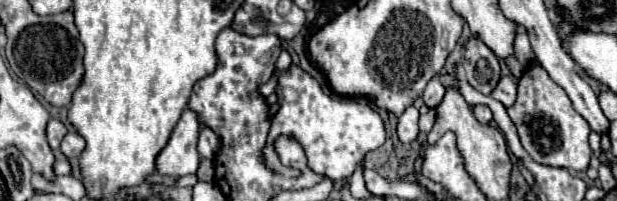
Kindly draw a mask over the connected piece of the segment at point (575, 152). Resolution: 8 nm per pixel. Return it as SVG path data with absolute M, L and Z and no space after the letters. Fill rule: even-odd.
M532 65L524 69L524 75L518 81L518 97L514 105L506 107L508 117L516 125L522 147L528 155L542 165L566 167L572 173L586 171L592 149L588 145L590 125L582 115L578 115L570 103L566 91L550 79L542 65Z

